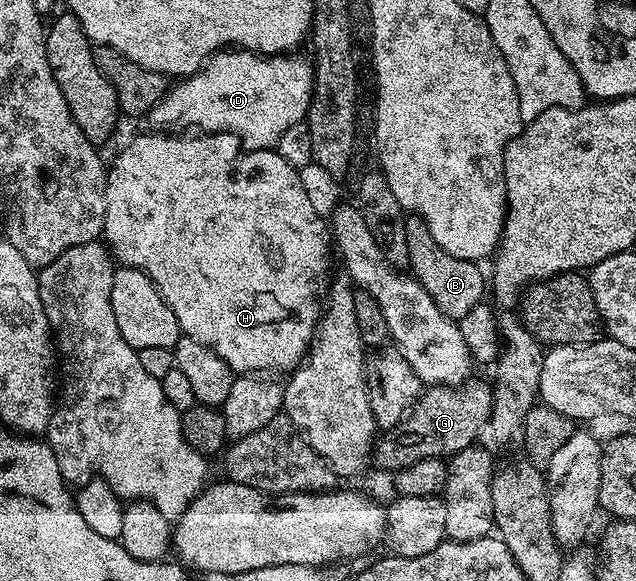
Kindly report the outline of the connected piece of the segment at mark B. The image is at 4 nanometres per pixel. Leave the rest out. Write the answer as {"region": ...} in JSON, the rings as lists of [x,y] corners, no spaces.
{"region":[[[406,216],[404,234],[408,246],[409,271],[420,282],[420,286],[428,290],[428,298],[436,302],[436,306],[449,320],[460,321],[464,314],[468,314],[468,310],[472,310],[472,306],[483,303],[485,296],[482,295],[488,292],[488,276],[478,269],[481,267],[475,261],[452,258],[448,250],[440,250],[440,246],[436,246],[436,238],[428,234],[428,226],[419,216]]]}

